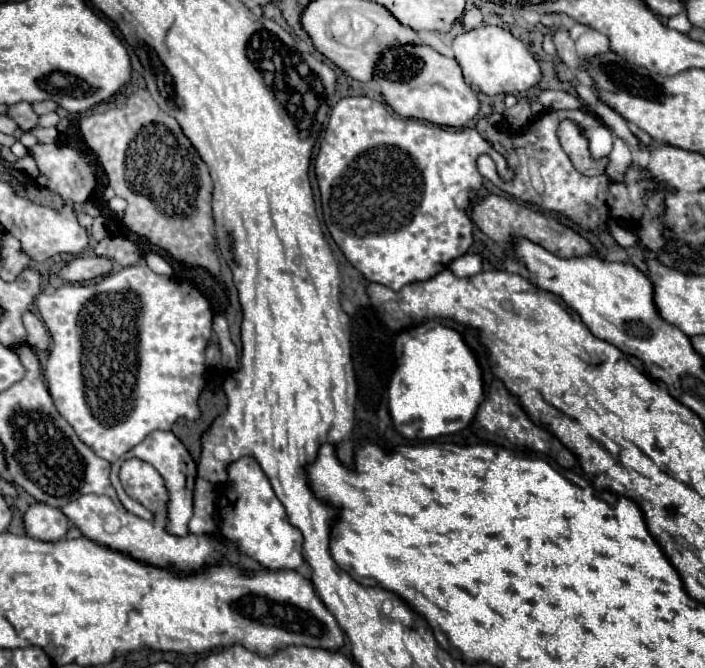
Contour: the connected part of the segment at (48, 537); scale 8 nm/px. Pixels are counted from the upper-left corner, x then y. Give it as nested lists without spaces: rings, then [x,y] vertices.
[[[36,502],[24,514],[24,530],[30,538],[54,542],[66,536],[68,518],[58,508]]]

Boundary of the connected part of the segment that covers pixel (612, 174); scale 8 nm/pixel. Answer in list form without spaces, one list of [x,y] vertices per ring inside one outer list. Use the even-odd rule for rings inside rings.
[[[616,140],[614,142],[614,150],[608,156],[608,164],[606,164],[606,176],[612,182],[622,182],[624,180],[624,172],[632,166],[634,158],[632,158],[632,150],[626,146],[626,142]]]

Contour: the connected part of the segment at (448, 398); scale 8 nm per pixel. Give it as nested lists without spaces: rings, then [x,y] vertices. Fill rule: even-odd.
[[[428,320],[416,328],[400,332],[396,336],[396,346],[402,348],[388,388],[388,410],[394,426],[402,426],[400,434],[408,440],[420,438],[420,430],[410,430],[410,424],[420,418],[438,416],[444,420],[462,420],[464,424],[472,422],[476,406],[480,406],[480,398],[484,398],[482,372],[460,334],[440,322]]]

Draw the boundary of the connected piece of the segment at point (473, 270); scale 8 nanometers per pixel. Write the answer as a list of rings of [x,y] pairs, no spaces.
[[[466,252],[460,258],[452,260],[448,266],[456,276],[474,276],[482,270],[482,256],[476,252]]]

